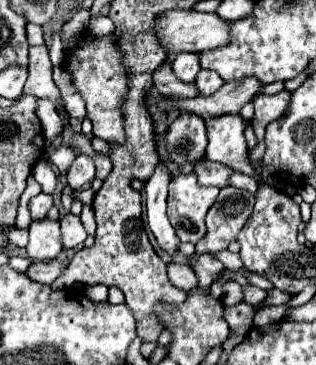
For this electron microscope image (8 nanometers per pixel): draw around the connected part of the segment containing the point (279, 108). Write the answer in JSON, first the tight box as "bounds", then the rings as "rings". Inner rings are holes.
{"bounds":[252,91,292,141],"rings":[[[280,91],[276,95],[258,95],[254,99],[254,119],[252,119],[252,127],[256,131],[258,141],[264,139],[264,129],[270,121],[282,117],[288,109],[288,101],[290,101],[292,93],[290,91]]]}

